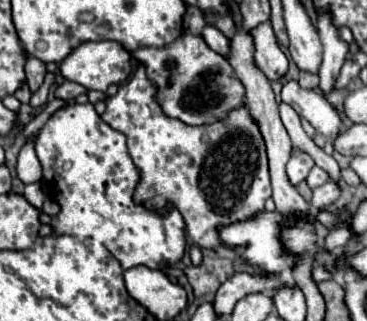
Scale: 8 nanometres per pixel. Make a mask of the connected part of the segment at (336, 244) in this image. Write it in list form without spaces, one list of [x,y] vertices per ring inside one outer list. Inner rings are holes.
[[[333,227],[333,229],[327,231],[323,247],[333,251],[333,249],[339,249],[339,247],[345,247],[349,241],[351,241],[351,233],[345,227]]]

